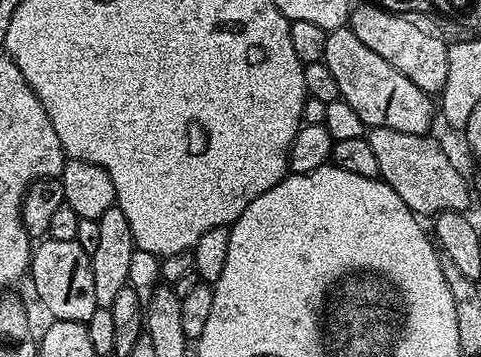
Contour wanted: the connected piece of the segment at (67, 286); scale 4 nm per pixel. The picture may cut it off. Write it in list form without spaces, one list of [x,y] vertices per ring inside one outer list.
[[[44,237],[34,247],[29,267],[30,278],[35,285],[35,294],[39,297],[40,304],[52,314],[52,319],[87,323],[89,316],[93,316],[93,312],[100,309],[93,289],[91,256],[75,240]]]

